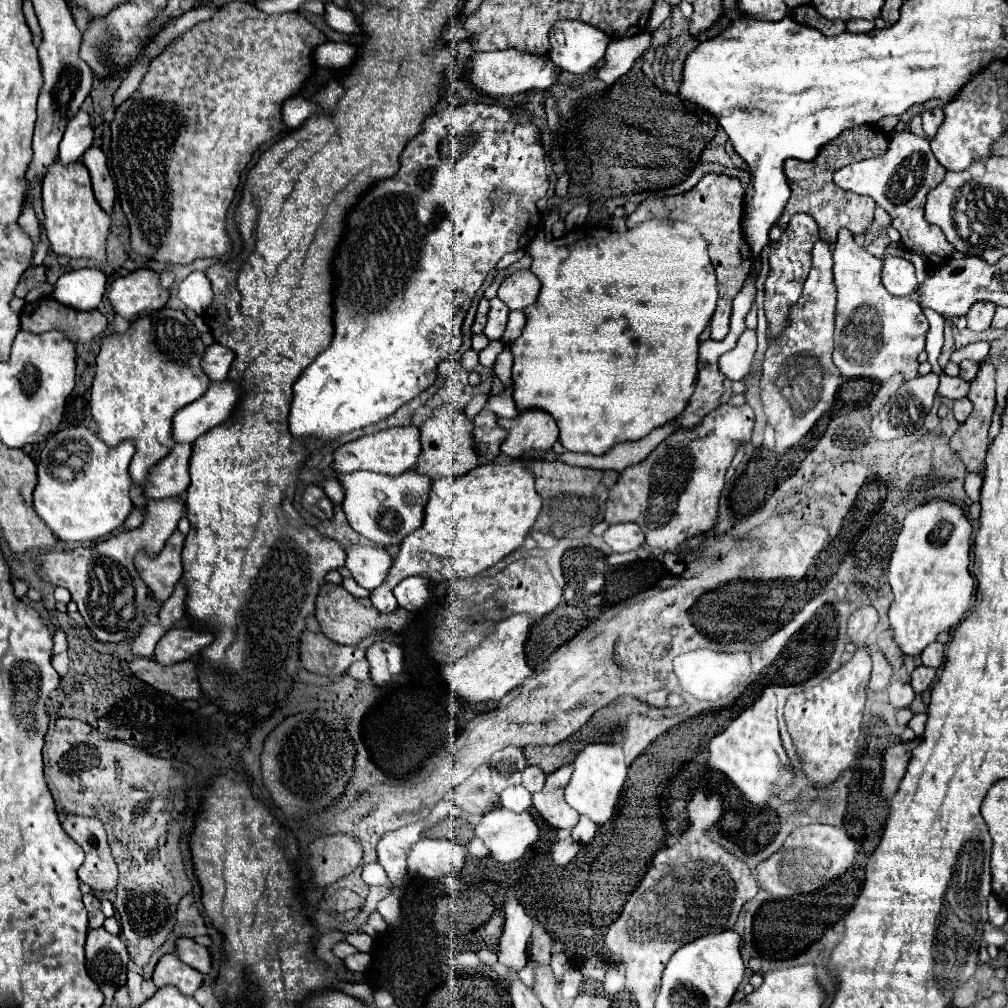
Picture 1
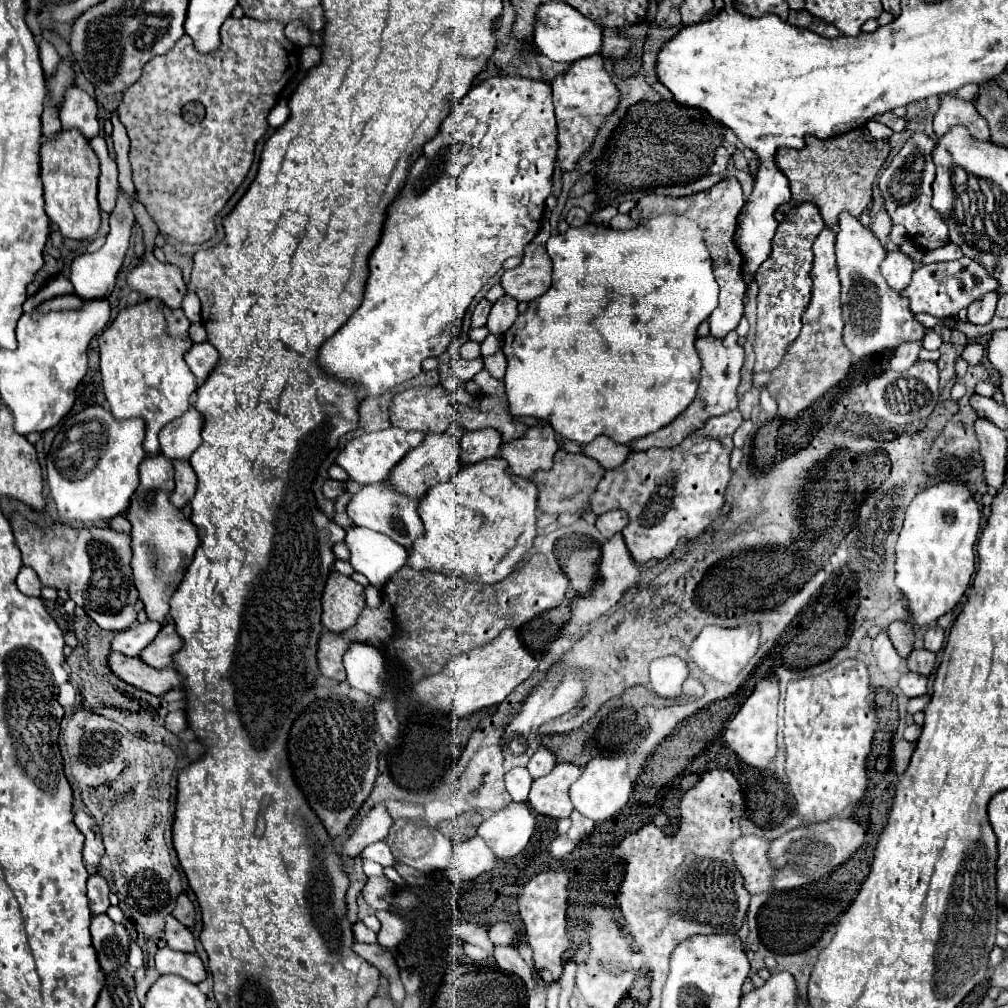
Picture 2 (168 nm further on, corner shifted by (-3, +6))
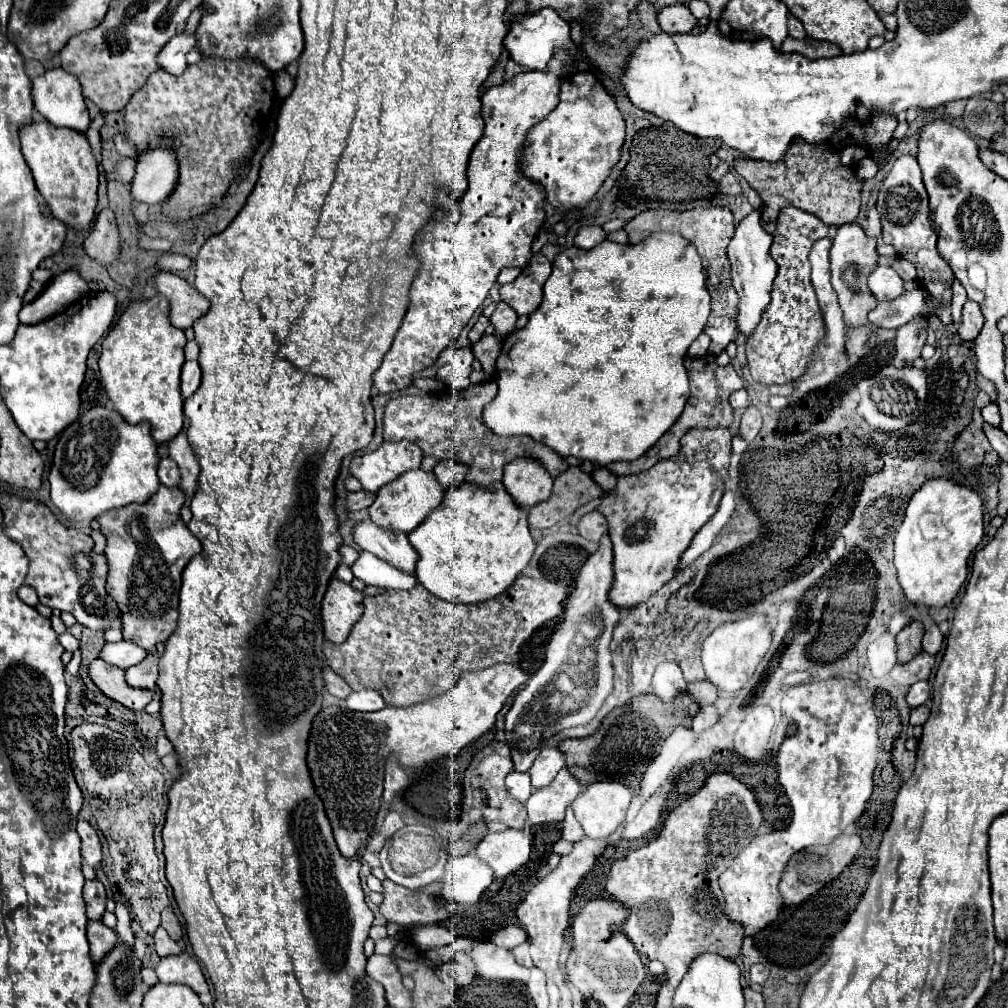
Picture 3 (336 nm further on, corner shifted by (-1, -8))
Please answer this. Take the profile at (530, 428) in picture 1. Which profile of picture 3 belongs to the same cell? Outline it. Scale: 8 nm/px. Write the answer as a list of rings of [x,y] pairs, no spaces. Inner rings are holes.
[[[534,460],[510,462],[502,484],[520,508],[532,508],[534,504],[544,502],[552,492],[552,480],[546,476],[546,468],[534,464]]]

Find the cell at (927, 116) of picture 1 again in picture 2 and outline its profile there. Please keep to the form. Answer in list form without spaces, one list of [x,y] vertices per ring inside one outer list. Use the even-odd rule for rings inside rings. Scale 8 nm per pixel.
[[[946,94],[940,98],[940,110],[934,116],[934,134],[942,138],[954,126],[966,126],[976,140],[990,138],[988,122],[978,114],[972,102]]]

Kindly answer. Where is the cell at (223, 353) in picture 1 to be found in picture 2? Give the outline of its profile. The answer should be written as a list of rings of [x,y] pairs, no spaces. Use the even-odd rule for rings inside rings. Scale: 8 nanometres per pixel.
[[[210,342],[194,344],[186,354],[186,364],[196,374],[200,384],[204,384],[204,380],[210,376],[210,372],[216,368],[218,360],[220,360],[220,354]]]

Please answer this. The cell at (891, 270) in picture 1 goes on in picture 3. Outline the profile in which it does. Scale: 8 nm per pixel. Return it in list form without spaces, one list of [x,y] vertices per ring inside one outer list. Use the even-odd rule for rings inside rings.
[[[878,266],[868,276],[868,288],[878,302],[886,302],[886,300],[898,298],[904,292],[904,282],[894,268]]]

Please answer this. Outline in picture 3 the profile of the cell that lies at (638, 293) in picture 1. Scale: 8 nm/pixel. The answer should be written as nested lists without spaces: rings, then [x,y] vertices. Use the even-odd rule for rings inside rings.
[[[656,232],[642,240],[640,244],[616,244],[610,240],[604,240],[602,244],[594,246],[592,250],[582,248],[568,248],[560,252],[554,260],[552,274],[544,284],[544,300],[540,308],[536,308],[528,316],[528,324],[522,330],[516,330],[512,336],[506,336],[502,340],[502,350],[496,360],[496,384],[498,394],[492,402],[484,406],[482,422],[490,432],[498,436],[518,436],[526,434],[536,442],[542,442],[550,448],[554,448],[560,456],[576,456],[584,460],[592,460],[598,464],[610,464],[616,460],[636,460],[642,456],[650,446],[656,444],[656,440],[678,420],[682,414],[682,408],[686,406],[688,396],[688,376],[684,368],[684,358],[688,346],[698,338],[698,334],[704,330],[706,320],[710,314],[710,294],[706,288],[706,276],[702,270],[700,256],[694,248],[694,244],[680,234],[672,232]]]

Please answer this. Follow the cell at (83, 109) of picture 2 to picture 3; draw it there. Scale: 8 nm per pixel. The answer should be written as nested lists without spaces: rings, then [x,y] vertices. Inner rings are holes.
[[[62,68],[46,70],[32,80],[34,108],[52,124],[86,132],[90,126],[88,108],[76,76]]]

